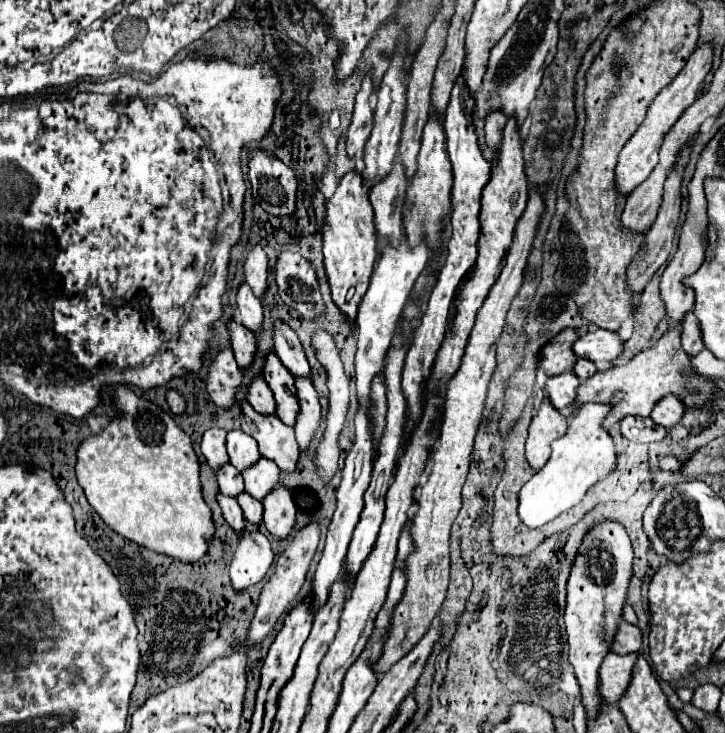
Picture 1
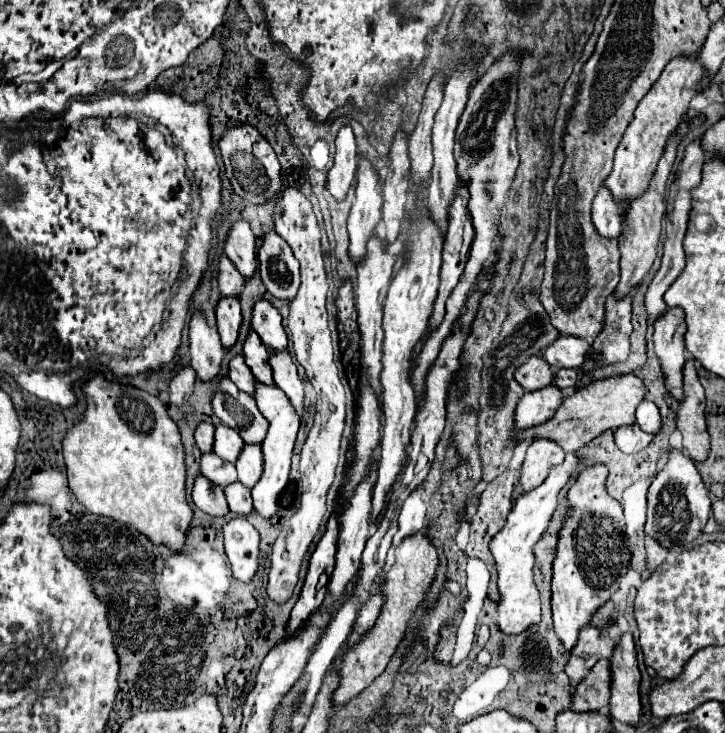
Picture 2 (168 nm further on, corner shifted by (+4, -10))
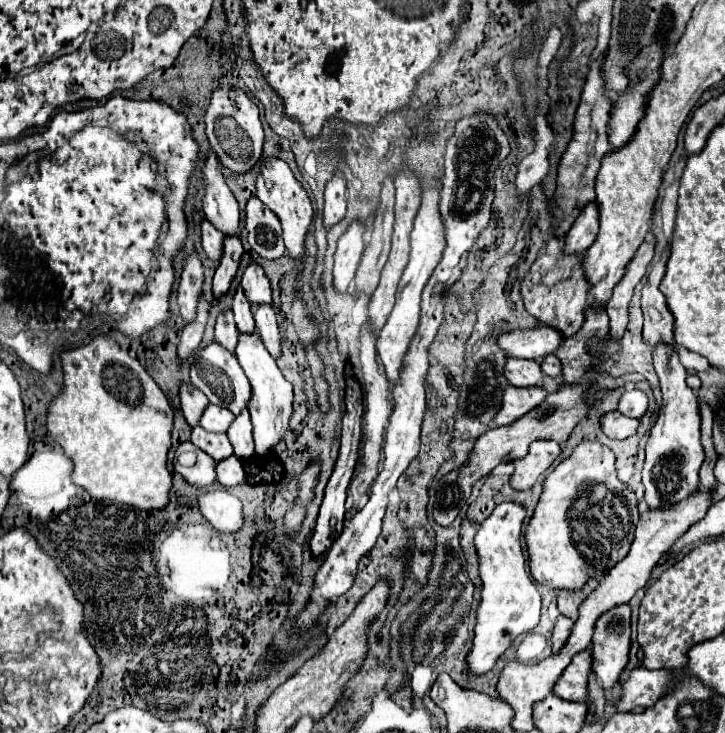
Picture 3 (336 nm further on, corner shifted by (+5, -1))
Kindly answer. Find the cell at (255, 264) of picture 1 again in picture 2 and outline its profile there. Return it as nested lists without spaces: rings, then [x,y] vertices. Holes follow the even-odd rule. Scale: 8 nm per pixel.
[[[237,220],[231,224],[231,230],[227,232],[227,238],[225,238],[223,252],[233,260],[233,264],[241,272],[241,276],[245,276],[245,278],[253,276],[253,272],[257,268],[255,236],[245,220]]]

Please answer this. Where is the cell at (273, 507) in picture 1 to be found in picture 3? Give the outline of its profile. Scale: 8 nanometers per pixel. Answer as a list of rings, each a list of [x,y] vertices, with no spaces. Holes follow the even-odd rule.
[[[240,335],[240,343],[236,345],[236,359],[252,385],[252,399],[248,411],[254,425],[256,455],[260,459],[266,459],[274,451],[274,447],[282,441],[284,433],[288,431],[288,423],[294,413],[294,391],[292,385],[280,373],[272,355],[268,355],[266,347],[260,343],[258,335]]]

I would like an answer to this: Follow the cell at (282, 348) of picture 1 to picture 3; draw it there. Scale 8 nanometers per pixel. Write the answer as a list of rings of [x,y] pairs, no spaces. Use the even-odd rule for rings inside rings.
[[[250,265],[242,277],[242,289],[252,305],[272,305],[272,289],[262,267]]]

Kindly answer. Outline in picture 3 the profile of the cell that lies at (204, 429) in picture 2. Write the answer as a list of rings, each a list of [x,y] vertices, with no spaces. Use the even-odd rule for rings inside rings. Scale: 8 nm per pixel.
[[[182,385],[180,387],[180,403],[182,403],[182,413],[186,417],[186,421],[192,427],[200,425],[200,415],[204,413],[204,409],[208,407],[208,399],[206,395],[202,395],[196,387],[192,385]]]

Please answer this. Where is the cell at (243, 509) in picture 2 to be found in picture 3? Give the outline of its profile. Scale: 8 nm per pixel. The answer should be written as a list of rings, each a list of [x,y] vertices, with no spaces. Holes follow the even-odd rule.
[[[234,455],[228,457],[228,459],[224,459],[224,463],[218,463],[216,465],[216,475],[218,475],[218,481],[224,487],[236,487],[236,485],[246,483],[244,465]]]

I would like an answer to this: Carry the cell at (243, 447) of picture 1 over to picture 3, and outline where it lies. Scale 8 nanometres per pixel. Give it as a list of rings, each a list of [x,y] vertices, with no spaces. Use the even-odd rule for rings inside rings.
[[[210,405],[210,407],[206,407],[206,411],[200,419],[200,425],[210,433],[228,433],[234,419],[236,417],[226,407]]]

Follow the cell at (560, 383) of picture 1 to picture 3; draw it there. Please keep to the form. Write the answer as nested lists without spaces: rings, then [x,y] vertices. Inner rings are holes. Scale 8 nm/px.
[[[510,385],[504,391],[502,409],[498,411],[496,419],[492,419],[492,425],[500,427],[500,425],[514,423],[516,419],[520,419],[522,415],[532,411],[536,405],[540,405],[546,399],[546,395],[548,395],[548,391],[540,385],[534,385],[534,387],[514,387],[514,385]]]

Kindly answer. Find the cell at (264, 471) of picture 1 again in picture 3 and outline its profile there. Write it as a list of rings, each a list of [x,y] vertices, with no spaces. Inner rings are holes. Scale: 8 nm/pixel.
[[[242,411],[228,429],[228,439],[234,447],[234,455],[242,461],[248,461],[254,457],[254,437],[252,437],[252,423],[248,411]]]

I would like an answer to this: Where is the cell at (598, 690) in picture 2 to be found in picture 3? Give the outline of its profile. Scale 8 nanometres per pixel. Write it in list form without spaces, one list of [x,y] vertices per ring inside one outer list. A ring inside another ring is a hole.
[[[580,651],[572,659],[572,663],[564,669],[564,675],[558,679],[554,687],[554,695],[566,701],[586,701],[588,699],[588,681],[590,675],[594,673],[592,669],[592,651]]]

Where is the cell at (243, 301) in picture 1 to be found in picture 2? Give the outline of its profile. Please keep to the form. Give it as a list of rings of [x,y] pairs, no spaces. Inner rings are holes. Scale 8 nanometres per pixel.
[[[225,254],[219,256],[219,272],[217,274],[219,274],[217,276],[219,290],[223,296],[241,296],[241,292],[245,288],[245,278],[237,272],[233,262]]]

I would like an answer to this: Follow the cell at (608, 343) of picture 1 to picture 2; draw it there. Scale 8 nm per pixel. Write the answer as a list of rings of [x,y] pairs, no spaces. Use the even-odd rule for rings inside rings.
[[[559,336],[553,344],[549,344],[541,352],[541,358],[545,358],[545,362],[553,370],[581,368],[581,364],[585,362],[585,356],[587,356],[587,348],[589,348],[587,340],[573,338],[573,336]]]

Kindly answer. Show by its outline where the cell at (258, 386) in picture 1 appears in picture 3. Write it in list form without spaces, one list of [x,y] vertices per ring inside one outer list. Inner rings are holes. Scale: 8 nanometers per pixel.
[[[224,311],[224,313],[218,315],[218,319],[216,319],[216,341],[224,349],[234,353],[236,343],[238,343],[238,329],[236,329],[232,311]]]

